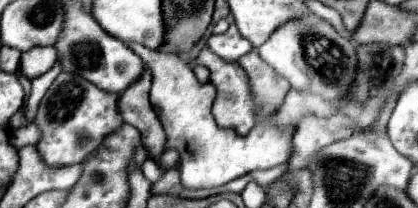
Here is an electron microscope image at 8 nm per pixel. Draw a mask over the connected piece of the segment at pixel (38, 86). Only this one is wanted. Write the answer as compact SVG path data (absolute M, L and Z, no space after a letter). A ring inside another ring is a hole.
M56 62L50 72L46 72L46 74L42 74L42 76L38 76L38 78L32 80L32 94L30 94L28 106L26 106L26 118L28 118L30 122L34 120L36 108L38 108L38 104L40 104L42 96L46 94L46 90L50 88L50 84L54 82L54 78L58 76L58 72L60 72L60 62Z

